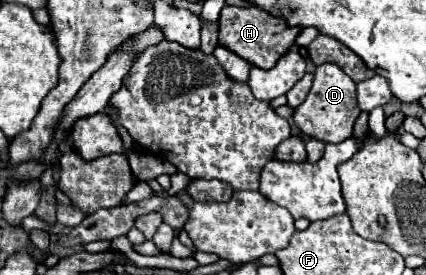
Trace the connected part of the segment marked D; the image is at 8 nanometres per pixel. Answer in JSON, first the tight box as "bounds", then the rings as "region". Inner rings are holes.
{"bounds":[293,63,361,143],"region":[[[325,63],[317,67],[313,87],[307,93],[305,101],[295,109],[293,121],[305,137],[317,137],[325,143],[339,143],[353,135],[353,125],[359,113],[361,109],[357,107],[355,81],[351,81],[351,77],[347,77],[347,73],[339,69],[339,65]]]}

